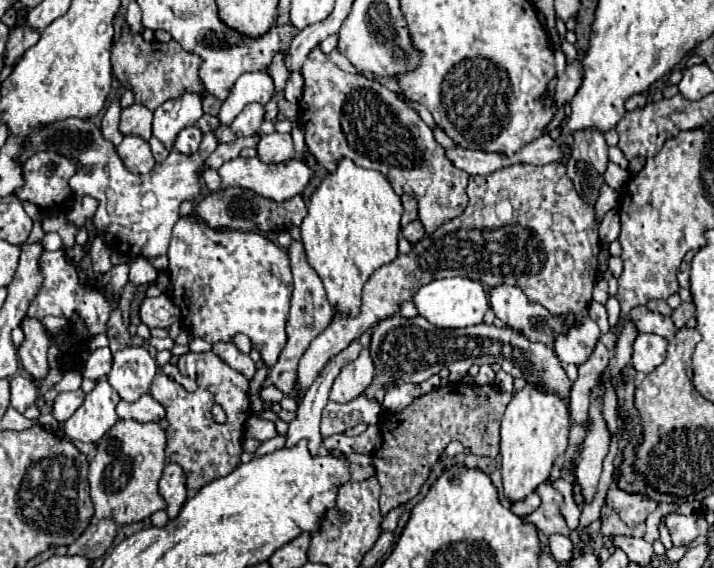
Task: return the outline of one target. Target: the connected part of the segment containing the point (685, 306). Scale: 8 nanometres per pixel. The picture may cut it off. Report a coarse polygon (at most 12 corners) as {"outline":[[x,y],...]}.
{"outline":[[682,303],[674,309],[672,321],[680,327],[686,325],[696,313],[694,303]]}

